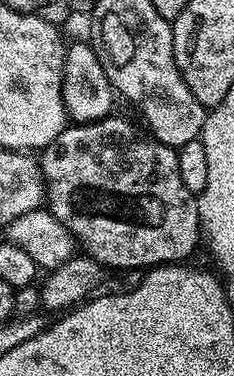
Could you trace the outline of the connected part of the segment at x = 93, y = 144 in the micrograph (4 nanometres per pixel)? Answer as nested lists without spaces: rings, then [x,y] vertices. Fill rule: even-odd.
[[[116,117],[69,124],[50,145],[44,147],[38,161],[44,174],[47,209],[78,240],[83,253],[98,260],[105,268],[136,270],[139,266],[151,268],[183,263],[191,259],[188,257],[195,252],[199,242],[201,245],[202,227],[196,207],[197,195],[188,191],[180,175],[180,158],[176,155],[179,153],[147,133],[139,134],[134,123]],[[95,202],[100,202],[100,210],[94,211],[92,218],[84,218],[88,206]]]

